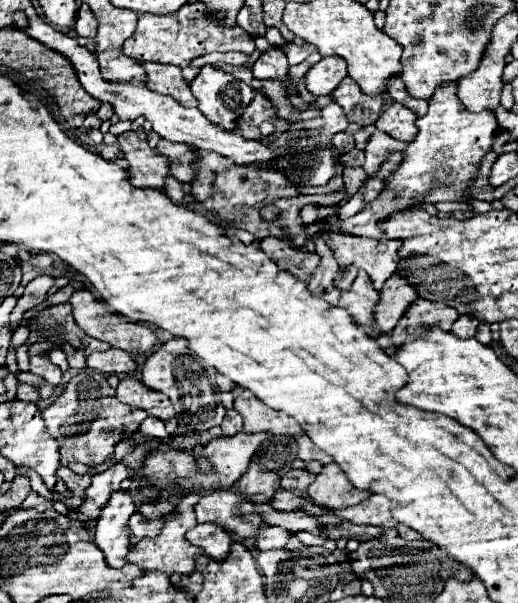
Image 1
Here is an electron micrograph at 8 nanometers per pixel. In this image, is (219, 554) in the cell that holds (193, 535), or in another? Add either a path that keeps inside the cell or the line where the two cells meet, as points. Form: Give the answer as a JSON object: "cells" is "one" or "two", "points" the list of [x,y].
{"cells":"one","points":[[205,543]]}

